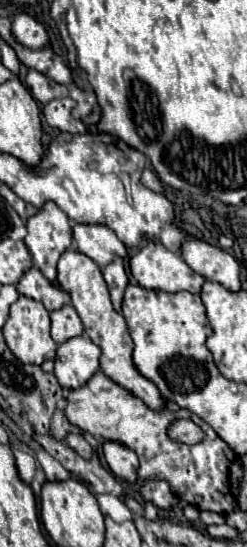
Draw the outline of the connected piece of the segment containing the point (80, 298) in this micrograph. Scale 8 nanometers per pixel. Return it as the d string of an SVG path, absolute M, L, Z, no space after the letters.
M66 251L60 257L58 263L58 285L62 291L66 291L70 295L70 303L74 305L74 309L78 311L82 325L84 325L84 335L88 335L88 339L98 345L102 349L100 353L100 371L110 377L116 385L128 389L134 397L142 399L150 409L154 411L162 411L166 409L166 401L162 399L158 387L148 381L146 377L142 377L138 373L138 369L132 363L132 349L134 343L130 339L130 333L126 329L126 321L120 313L114 311L112 303L110 303L110 293L106 287L106 281L102 277L100 267L90 261L90 257L78 253L78 251Z

